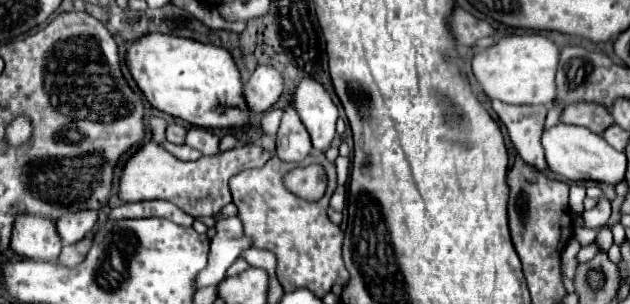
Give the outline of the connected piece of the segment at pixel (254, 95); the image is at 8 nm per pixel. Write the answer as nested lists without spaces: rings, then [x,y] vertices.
[[[272,65],[256,67],[244,91],[244,95],[250,101],[250,109],[258,113],[270,109],[280,99],[282,93],[284,93],[284,77]]]

